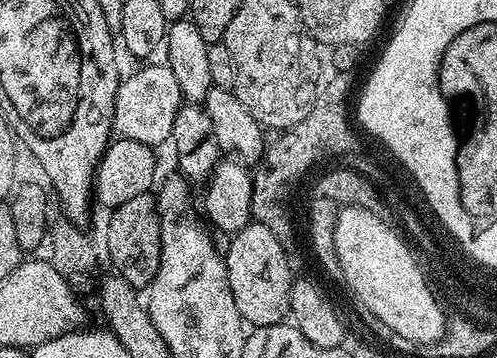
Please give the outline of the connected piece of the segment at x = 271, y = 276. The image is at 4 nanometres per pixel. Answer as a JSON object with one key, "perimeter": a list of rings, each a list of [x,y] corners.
{"perimeter":[[[257,223],[246,224],[239,232],[232,235],[232,245],[229,246],[229,252],[226,254],[227,261],[227,273],[229,274],[229,290],[233,290],[233,302],[237,302],[237,310],[243,316],[244,321],[248,325],[254,326],[255,328],[264,328],[265,326],[273,326],[274,324],[282,324],[288,319],[289,316],[289,294],[291,293],[291,282],[293,279],[293,273],[291,273],[291,264],[287,261],[289,256],[288,249],[283,248],[281,243],[273,236],[273,230],[265,230],[265,226],[261,226]]]}

